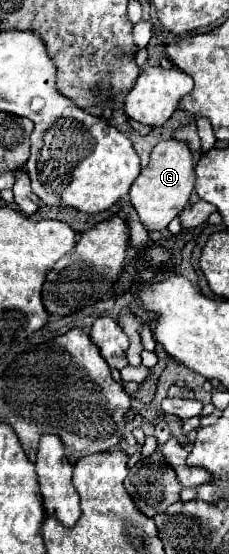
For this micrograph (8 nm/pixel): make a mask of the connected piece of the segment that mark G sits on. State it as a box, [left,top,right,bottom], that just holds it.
[130,138,196,232]

